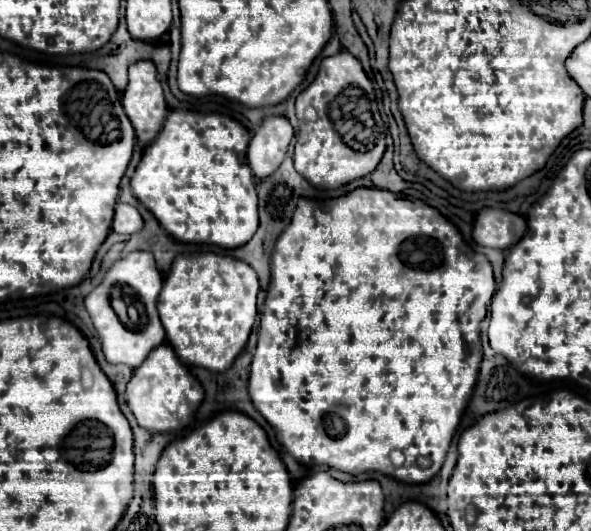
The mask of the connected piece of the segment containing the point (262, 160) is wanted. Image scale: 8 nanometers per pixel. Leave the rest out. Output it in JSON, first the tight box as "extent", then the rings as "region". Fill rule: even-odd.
{"extent":[247,116,293,180],"region":[[[269,116],[251,138],[247,160],[253,174],[263,180],[283,162],[293,138],[293,128],[285,116]]]}

